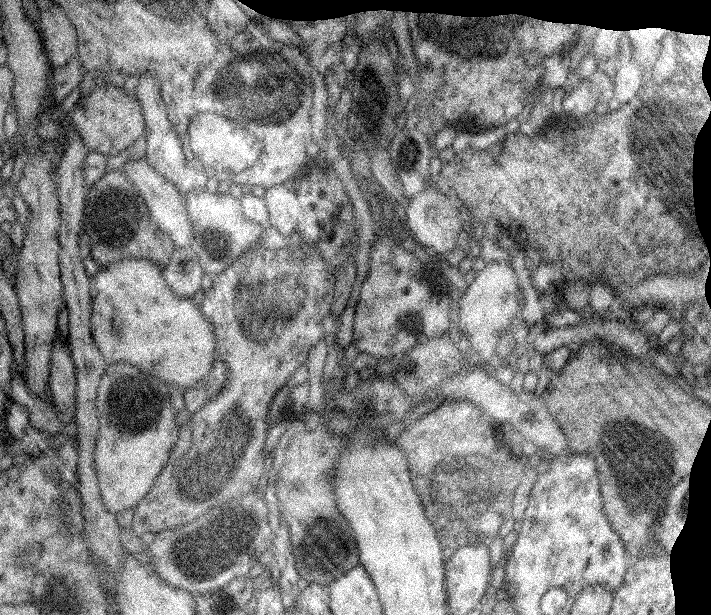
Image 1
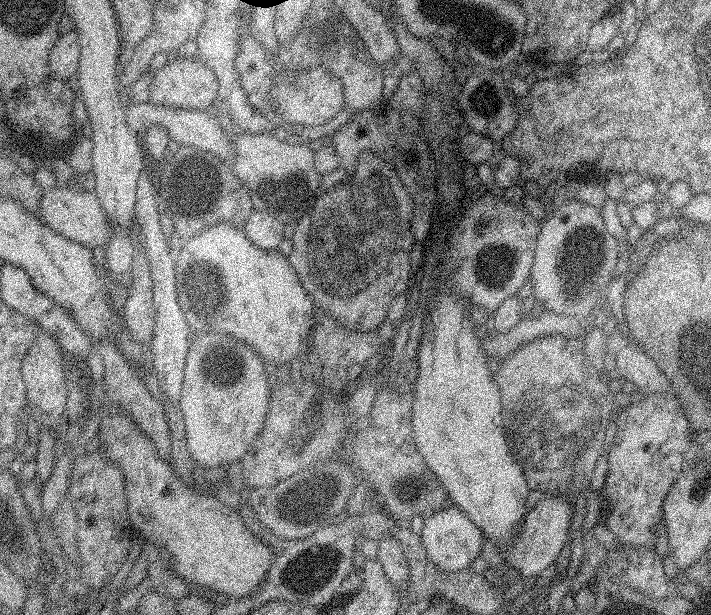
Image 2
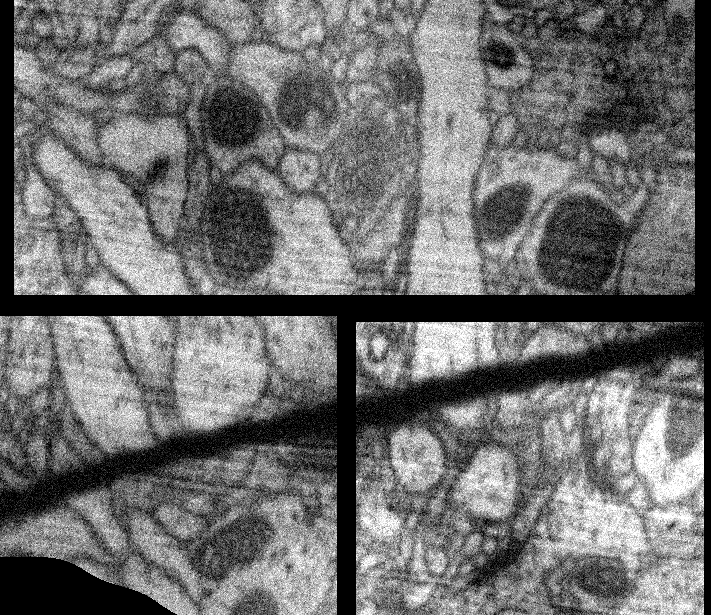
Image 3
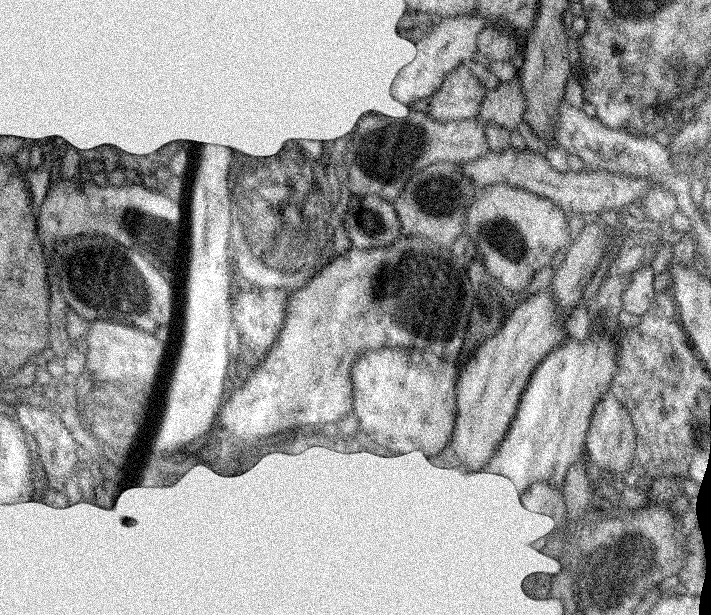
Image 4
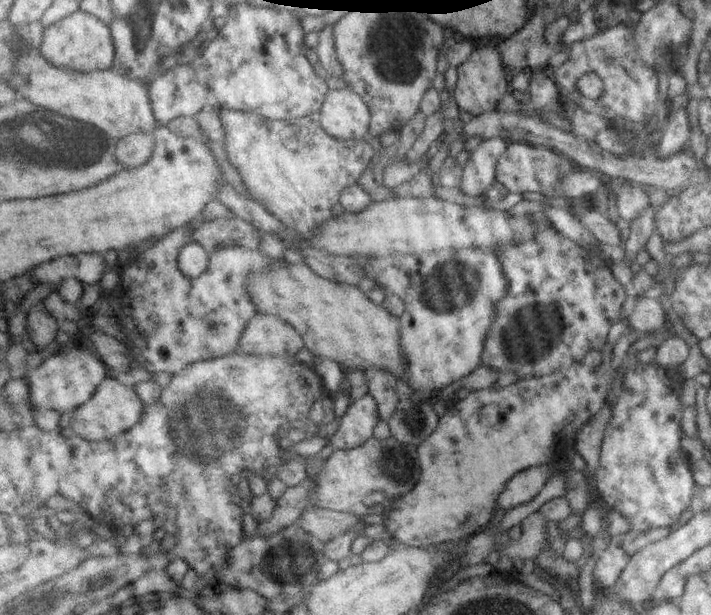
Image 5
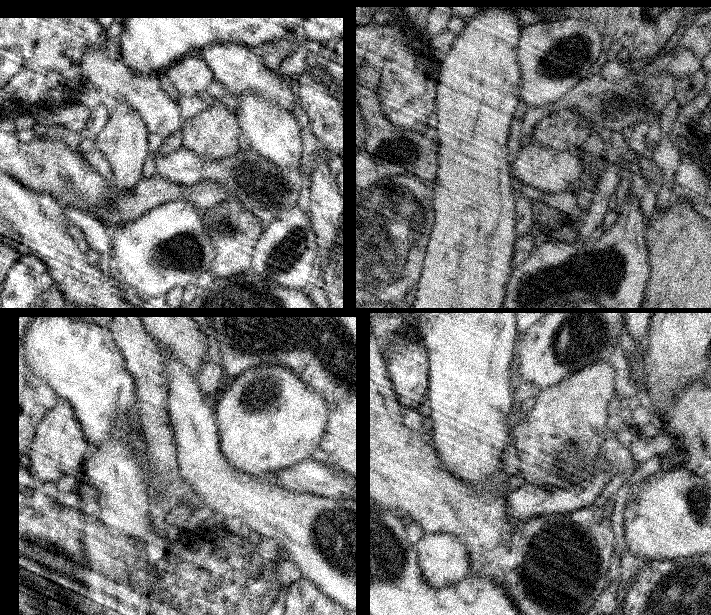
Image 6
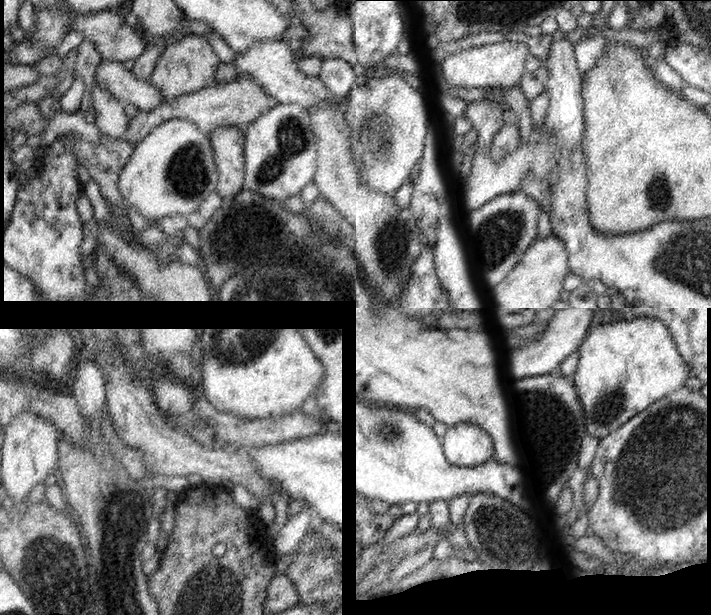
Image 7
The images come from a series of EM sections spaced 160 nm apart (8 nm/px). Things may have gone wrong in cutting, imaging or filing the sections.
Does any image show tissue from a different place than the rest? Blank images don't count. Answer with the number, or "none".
5

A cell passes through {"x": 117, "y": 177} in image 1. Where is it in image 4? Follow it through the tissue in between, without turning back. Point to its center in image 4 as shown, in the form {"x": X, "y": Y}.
{"x": 431, "y": 206}

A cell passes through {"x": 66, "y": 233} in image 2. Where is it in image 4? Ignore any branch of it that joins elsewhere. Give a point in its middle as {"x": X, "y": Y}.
{"x": 517, "y": 231}

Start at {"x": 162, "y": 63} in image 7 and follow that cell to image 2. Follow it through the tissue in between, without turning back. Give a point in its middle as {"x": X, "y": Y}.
{"x": 187, "y": 84}

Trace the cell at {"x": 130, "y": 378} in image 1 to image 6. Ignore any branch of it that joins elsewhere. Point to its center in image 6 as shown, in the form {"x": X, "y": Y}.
{"x": 269, "y": 419}

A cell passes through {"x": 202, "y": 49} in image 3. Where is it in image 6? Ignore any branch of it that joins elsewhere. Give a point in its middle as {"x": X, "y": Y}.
{"x": 142, "y": 92}

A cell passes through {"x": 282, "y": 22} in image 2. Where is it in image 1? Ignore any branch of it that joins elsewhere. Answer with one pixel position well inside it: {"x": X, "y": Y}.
{"x": 226, "y": 19}

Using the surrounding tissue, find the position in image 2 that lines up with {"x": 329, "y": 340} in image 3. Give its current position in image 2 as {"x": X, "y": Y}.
{"x": 335, "y": 364}

